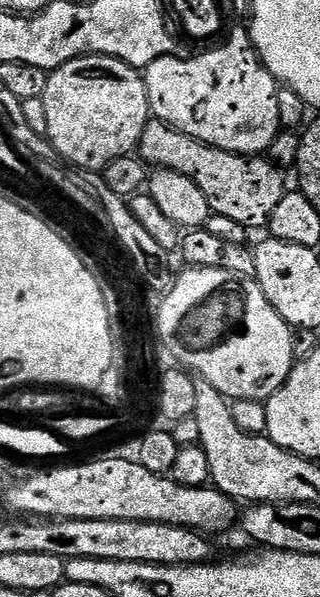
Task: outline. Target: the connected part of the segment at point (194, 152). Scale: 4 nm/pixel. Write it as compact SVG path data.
M151 119L147 127L143 127L139 156L150 167L187 175L187 179L192 179L199 191L207 195L213 213L227 215L227 219L235 219L235 223L250 231L268 226L275 207L279 207L279 199L287 192L285 177L281 174L284 172L272 160L216 149L199 139L191 139L191 135L183 135L183 131L171 128L165 121Z

